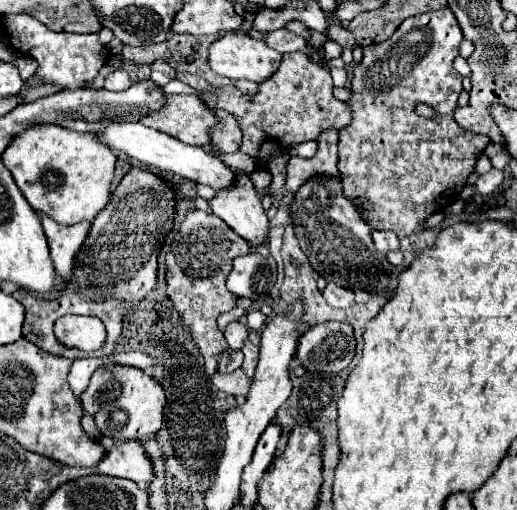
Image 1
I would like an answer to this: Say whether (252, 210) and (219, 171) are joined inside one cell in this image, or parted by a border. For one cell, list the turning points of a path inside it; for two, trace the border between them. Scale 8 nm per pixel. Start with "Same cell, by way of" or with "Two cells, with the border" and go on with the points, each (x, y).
Two cells, with the border (216, 191), (224, 189), (228, 190), (230, 187), (234, 186), (234, 183), (236, 182), (236, 172), (234, 171), (234, 169)

